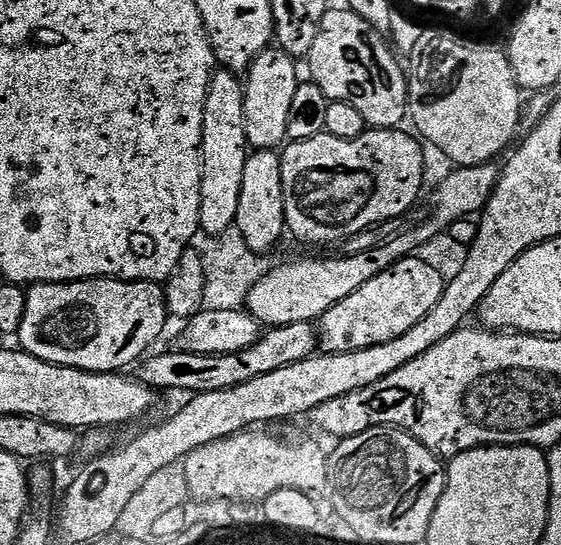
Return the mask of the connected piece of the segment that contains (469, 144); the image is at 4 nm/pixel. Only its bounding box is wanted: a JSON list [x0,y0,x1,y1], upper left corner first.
[407,26,523,168]

